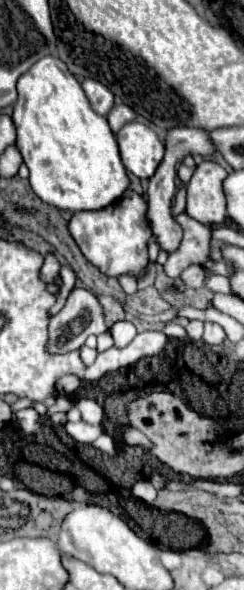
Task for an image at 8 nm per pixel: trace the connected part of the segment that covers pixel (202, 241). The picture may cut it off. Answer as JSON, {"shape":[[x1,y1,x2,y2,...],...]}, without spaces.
{"shape":[[186,214,178,216,178,224,182,226,184,236,180,240,178,250,164,264,164,272,172,278,180,276,180,272,190,264,204,264,210,258,210,242,212,242,210,226,198,224]]}

